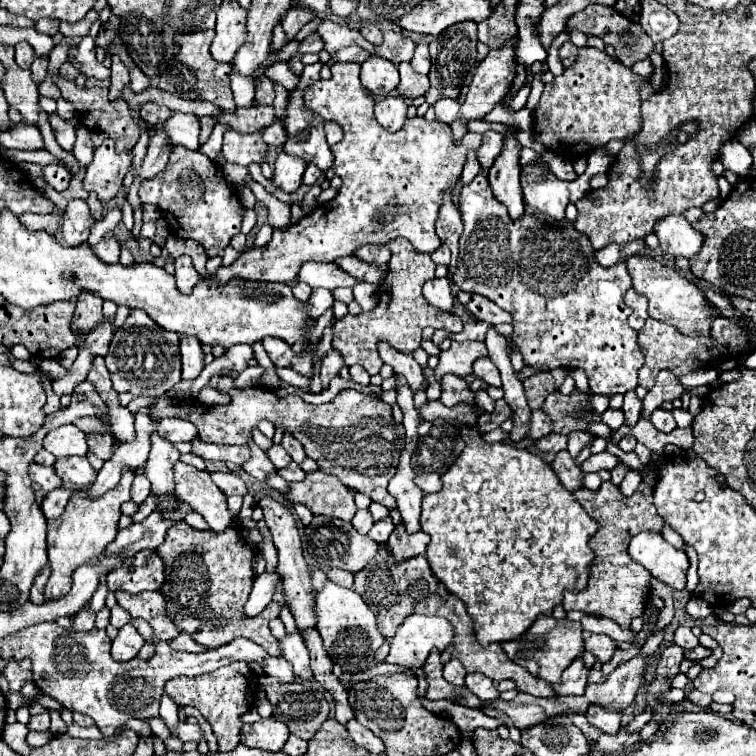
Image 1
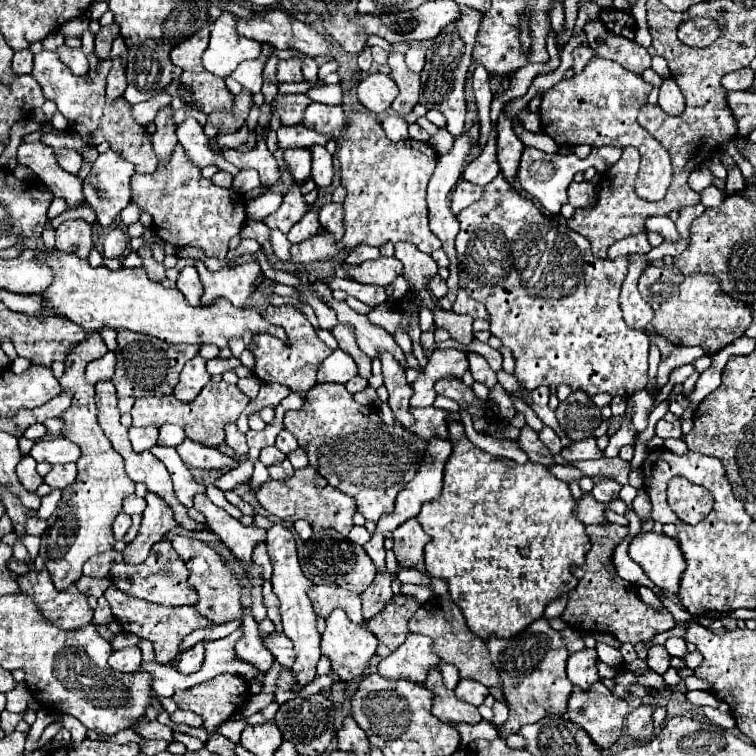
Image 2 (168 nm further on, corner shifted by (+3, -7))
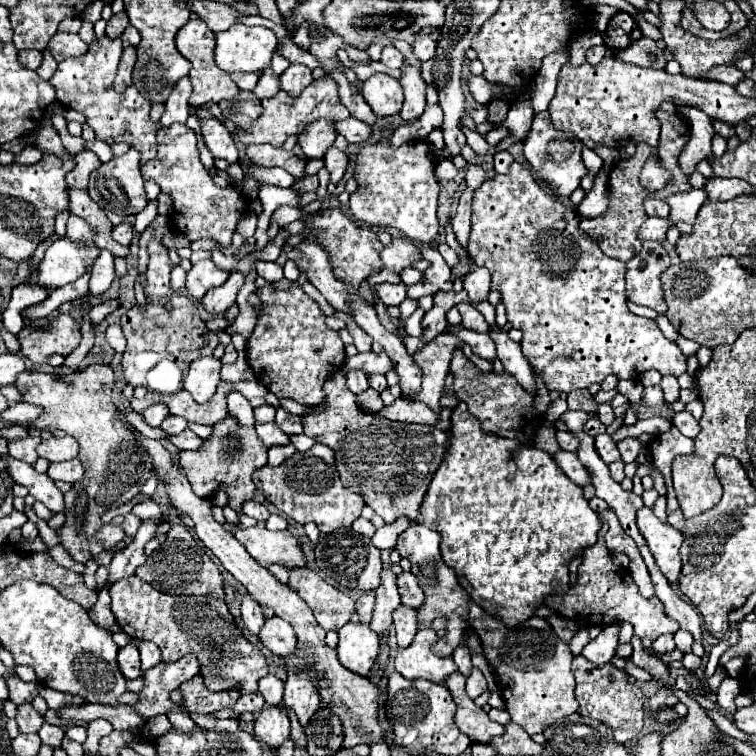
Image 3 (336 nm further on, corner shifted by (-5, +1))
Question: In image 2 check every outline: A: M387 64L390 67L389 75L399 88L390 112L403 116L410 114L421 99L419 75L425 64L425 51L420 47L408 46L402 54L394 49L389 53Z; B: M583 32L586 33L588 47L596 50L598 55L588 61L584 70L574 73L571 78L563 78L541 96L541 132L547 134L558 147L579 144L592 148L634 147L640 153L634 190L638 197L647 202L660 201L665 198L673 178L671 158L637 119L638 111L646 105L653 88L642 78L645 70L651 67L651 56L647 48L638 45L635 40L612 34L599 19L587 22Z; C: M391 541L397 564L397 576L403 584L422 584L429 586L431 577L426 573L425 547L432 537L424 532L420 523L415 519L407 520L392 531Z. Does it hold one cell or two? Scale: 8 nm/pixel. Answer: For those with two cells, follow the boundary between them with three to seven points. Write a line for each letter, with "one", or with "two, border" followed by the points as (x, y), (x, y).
A: two, border (404, 52), (404, 60), (407, 67), (418, 75)
B: two, border (597, 56), (616, 61), (626, 69), (641, 75)
C: two, border (399, 566), (415, 567), (426, 573)

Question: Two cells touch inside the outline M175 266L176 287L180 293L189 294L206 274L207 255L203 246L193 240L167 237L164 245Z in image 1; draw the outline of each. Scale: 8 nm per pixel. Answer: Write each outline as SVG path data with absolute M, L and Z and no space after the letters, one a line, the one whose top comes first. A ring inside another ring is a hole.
M170 236L167 237L164 246L169 251L171 260L181 256L189 256L200 277L207 277L205 263L207 263L208 258L203 246L199 245L199 243L193 240L183 240L179 237Z
M189 256L177 257L172 259L175 266L176 287L180 293L189 294L198 281L202 279L199 272L195 269Z

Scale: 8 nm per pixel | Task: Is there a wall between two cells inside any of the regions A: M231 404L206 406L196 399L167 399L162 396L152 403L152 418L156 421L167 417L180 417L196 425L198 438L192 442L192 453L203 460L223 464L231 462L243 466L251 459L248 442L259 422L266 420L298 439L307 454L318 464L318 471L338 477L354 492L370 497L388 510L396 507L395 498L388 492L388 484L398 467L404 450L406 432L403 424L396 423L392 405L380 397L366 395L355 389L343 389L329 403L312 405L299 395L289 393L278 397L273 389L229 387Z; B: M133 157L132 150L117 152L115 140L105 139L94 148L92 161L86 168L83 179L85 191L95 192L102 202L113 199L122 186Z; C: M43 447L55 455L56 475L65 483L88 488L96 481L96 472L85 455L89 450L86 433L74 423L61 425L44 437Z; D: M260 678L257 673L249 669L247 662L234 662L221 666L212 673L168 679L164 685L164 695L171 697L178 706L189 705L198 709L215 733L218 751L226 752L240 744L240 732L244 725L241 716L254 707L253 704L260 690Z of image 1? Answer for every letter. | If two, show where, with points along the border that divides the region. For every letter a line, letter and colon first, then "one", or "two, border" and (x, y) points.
A: two, border (198, 439), (205, 442), (247, 444)
B: one
C: two, border (84, 456), (64, 456), (56, 459)
D: one

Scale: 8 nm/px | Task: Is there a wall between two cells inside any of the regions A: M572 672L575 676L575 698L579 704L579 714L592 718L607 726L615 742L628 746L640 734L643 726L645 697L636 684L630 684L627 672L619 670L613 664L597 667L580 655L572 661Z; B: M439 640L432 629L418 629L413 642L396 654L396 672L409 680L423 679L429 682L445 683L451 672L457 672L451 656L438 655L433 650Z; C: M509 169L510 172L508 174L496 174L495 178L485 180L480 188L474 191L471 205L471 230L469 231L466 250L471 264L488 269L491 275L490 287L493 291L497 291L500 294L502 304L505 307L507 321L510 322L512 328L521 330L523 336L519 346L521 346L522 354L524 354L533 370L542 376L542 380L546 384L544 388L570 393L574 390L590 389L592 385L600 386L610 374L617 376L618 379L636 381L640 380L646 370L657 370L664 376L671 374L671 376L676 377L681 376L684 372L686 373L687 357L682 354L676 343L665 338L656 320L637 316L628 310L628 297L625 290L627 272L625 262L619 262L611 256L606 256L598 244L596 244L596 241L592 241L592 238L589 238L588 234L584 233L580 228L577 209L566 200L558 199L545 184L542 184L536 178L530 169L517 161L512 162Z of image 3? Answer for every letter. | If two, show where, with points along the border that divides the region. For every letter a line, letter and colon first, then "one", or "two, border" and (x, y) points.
A: one
B: one
C: one

